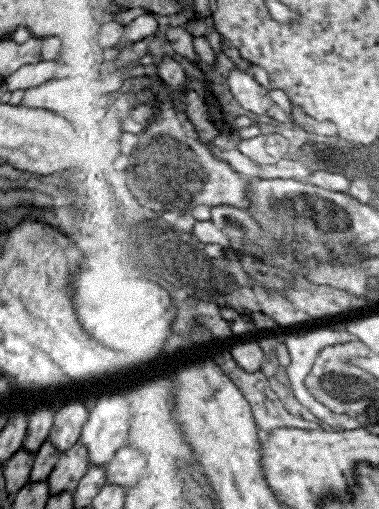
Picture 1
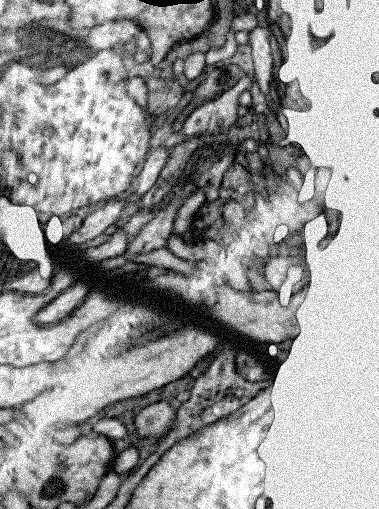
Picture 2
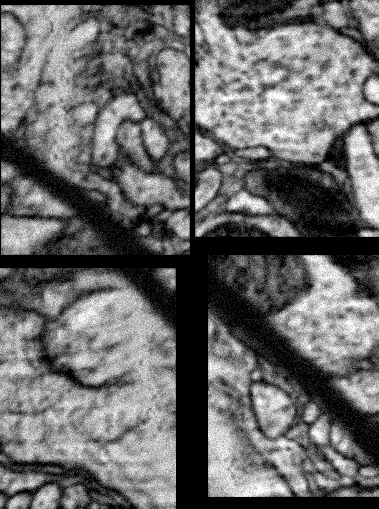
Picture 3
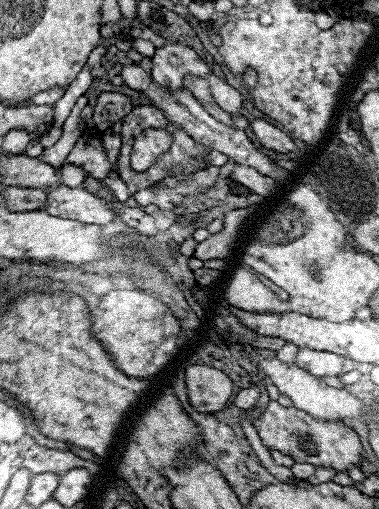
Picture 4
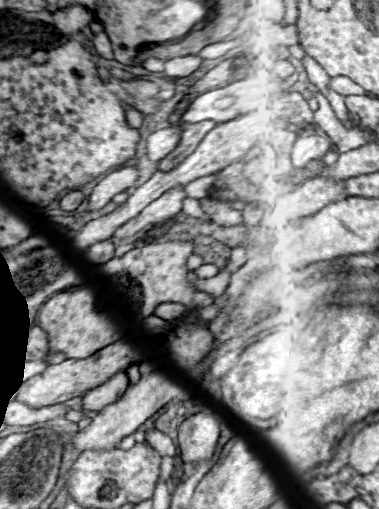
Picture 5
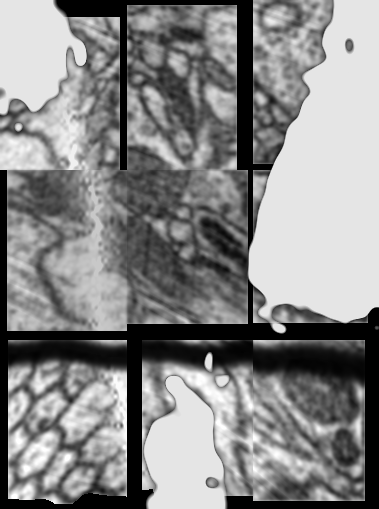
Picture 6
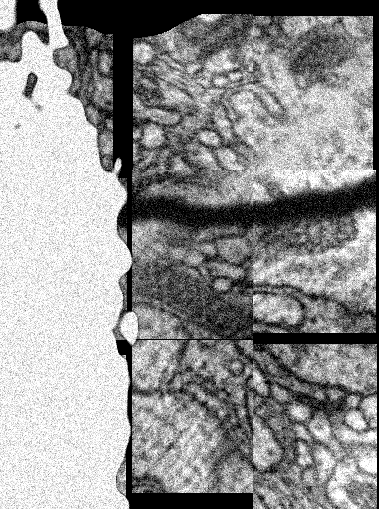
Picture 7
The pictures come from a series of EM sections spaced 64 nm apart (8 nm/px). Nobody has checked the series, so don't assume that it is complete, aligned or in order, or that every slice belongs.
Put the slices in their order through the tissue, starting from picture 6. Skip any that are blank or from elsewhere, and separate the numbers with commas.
6, 1, 7, 3, 4, 5, 2

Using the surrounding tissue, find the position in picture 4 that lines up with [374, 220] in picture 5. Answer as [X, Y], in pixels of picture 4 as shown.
[23, 234]

